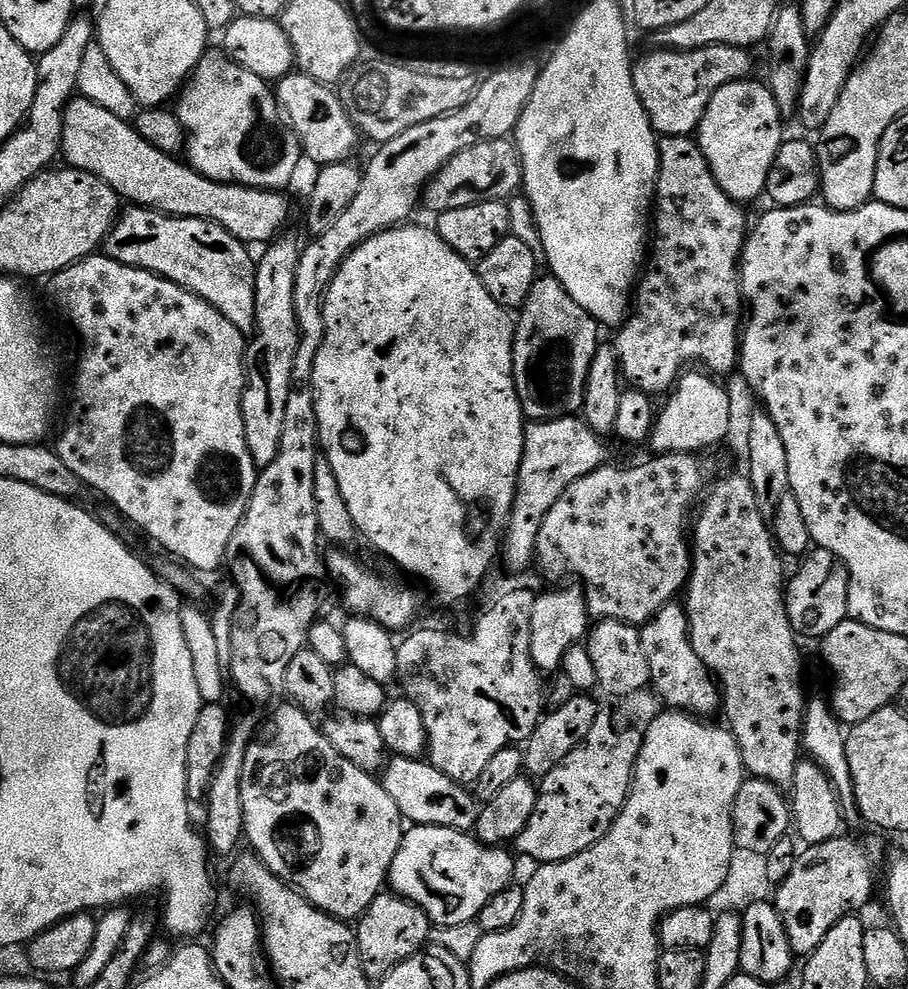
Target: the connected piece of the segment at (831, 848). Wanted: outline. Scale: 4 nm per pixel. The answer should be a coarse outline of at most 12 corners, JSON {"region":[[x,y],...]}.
{"region":[[847,834],[805,847],[774,892],[797,957],[873,899]]}

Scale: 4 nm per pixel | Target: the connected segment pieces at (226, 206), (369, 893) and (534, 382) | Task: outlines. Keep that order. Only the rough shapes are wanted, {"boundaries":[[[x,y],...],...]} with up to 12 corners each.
{"boundaries":[[[82,95],[67,167],[121,201],[249,246],[289,227],[283,191],[214,182]],[[284,702],[242,766],[251,851],[364,915],[406,831],[373,773]],[[551,274],[512,347],[525,417],[577,415],[601,325]]]}

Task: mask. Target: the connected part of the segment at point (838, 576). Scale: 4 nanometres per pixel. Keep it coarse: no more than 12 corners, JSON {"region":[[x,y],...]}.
{"region":[[824,548],[803,557],[784,604],[801,637],[849,619],[848,572]]}

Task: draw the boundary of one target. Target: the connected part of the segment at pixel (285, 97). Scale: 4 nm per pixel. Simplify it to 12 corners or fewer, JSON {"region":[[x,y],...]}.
{"region":[[304,72],[275,81],[305,157],[343,164],[358,133],[339,95]]}

